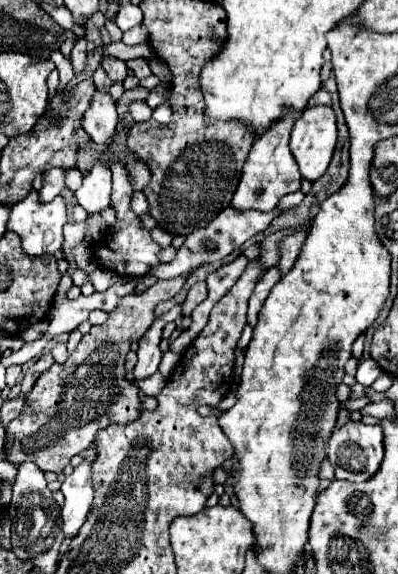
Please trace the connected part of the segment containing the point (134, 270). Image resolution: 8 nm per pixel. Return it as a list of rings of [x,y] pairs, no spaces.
[[[116,161],[112,167],[112,177],[114,177],[114,187],[112,187],[112,207],[116,211],[116,217],[118,217],[118,223],[116,227],[112,229],[112,233],[104,239],[104,241],[98,241],[94,247],[94,253],[98,257],[98,263],[116,271],[118,275],[126,275],[126,277],[144,277],[146,271],[150,267],[156,267],[160,261],[158,261],[158,255],[160,255],[160,245],[156,245],[150,237],[150,231],[148,229],[142,229],[140,225],[140,219],[138,215],[132,213],[130,209],[130,197],[132,197],[132,185],[130,185],[130,177],[126,173],[126,167]]]

